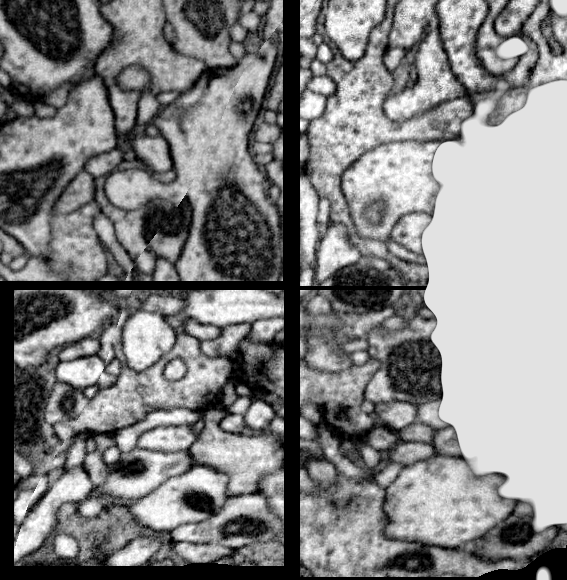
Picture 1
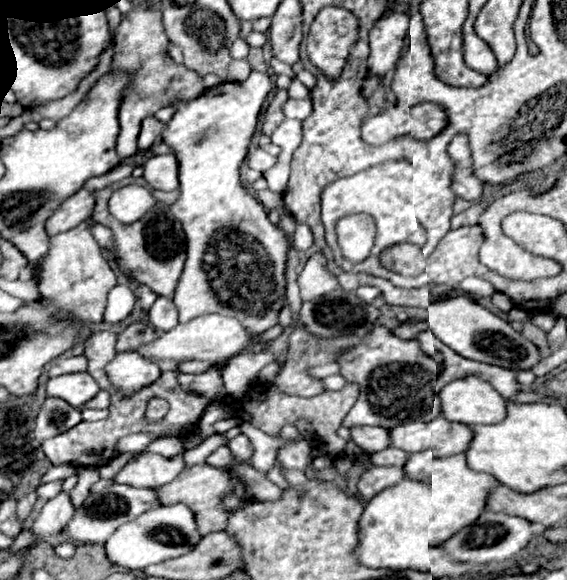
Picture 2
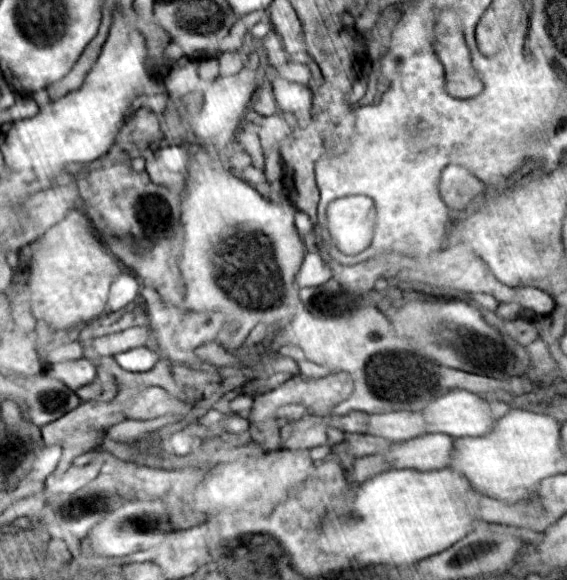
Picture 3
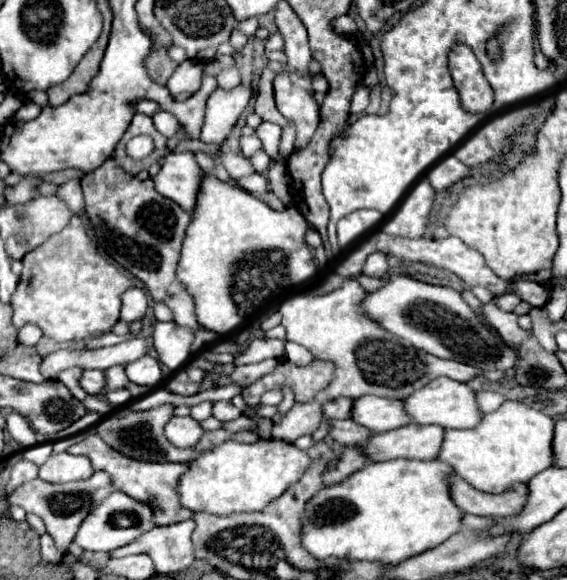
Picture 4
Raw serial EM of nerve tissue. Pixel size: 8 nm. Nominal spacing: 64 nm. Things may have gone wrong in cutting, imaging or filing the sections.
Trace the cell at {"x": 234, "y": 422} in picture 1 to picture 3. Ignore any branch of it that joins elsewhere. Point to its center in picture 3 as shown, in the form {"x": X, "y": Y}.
{"x": 235, "y": 440}

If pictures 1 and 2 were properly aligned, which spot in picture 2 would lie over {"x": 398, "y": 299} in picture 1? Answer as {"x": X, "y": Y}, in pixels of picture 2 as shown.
{"x": 379, "y": 323}

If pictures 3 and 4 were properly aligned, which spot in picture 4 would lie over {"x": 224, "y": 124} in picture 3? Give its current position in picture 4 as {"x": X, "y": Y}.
{"x": 228, "y": 130}

